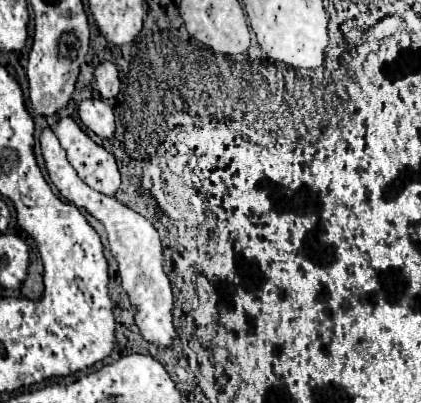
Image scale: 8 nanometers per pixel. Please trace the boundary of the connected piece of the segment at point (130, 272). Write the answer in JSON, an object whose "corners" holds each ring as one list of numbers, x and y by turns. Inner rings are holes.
{"corners":[[43,129,39,143,41,143,43,159,45,159,45,169,55,189,69,203,73,203,75,207,87,209,87,213,91,213,97,221,103,223,109,235,111,255,115,257,119,265,121,287,127,293,131,305,135,305,135,325,139,327,141,337,159,349,173,349,175,341,179,339,179,333,173,325,173,293,171,293,171,281,163,271,163,245,161,245,157,229,153,227,149,219,129,209,127,205,119,203,115,197,107,197,87,187,79,179,73,165,69,163,67,151,61,147,57,135,51,129]]}

